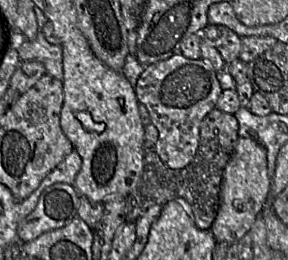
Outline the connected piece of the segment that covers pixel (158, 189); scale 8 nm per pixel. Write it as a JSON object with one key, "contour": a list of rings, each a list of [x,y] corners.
{"contour":[[[216,108],[211,110],[200,125],[199,144],[193,161],[181,169],[169,168],[153,149],[147,149],[141,180],[124,198],[126,221],[135,223],[143,215],[156,218],[166,203],[182,198],[190,204],[196,227],[210,230],[219,208],[223,172],[239,139],[238,128],[238,121],[233,114]]]}

